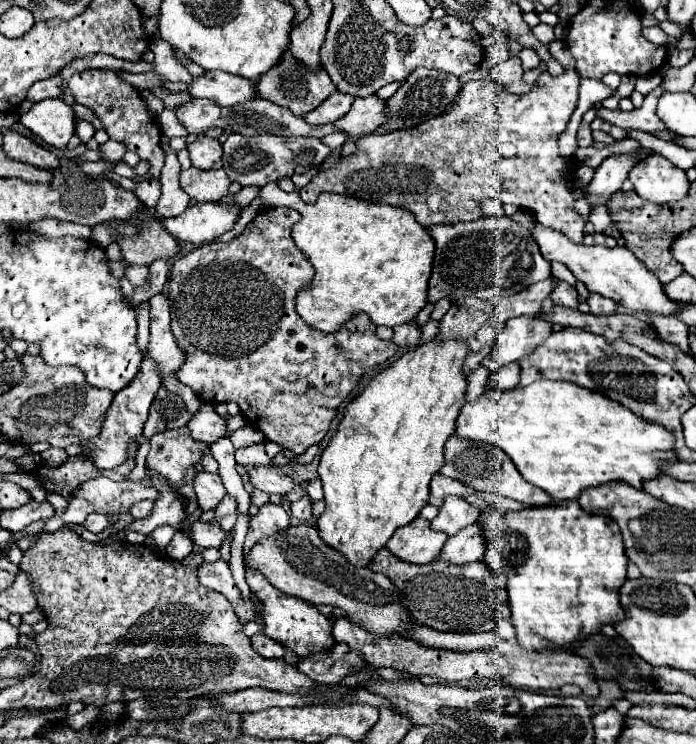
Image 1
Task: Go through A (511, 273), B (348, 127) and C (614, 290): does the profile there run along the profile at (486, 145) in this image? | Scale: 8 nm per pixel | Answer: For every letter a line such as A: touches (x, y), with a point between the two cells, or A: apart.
A: touches (455, 223)
B: touches (364, 135)
C: touches (559, 231)

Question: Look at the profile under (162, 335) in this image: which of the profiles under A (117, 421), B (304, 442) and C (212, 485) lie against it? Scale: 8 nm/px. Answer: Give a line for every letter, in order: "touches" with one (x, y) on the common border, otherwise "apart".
A: touches (148, 342)
B: touches (174, 336)
C: apart

